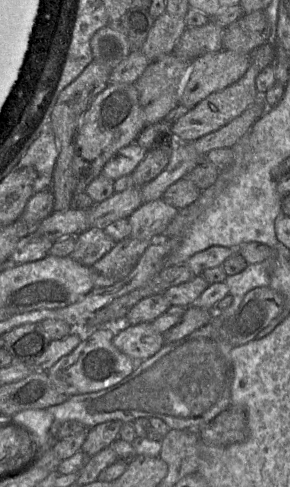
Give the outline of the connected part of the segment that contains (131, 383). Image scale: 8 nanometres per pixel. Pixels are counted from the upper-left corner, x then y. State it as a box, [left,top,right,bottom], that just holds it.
[47,261,270,431]

